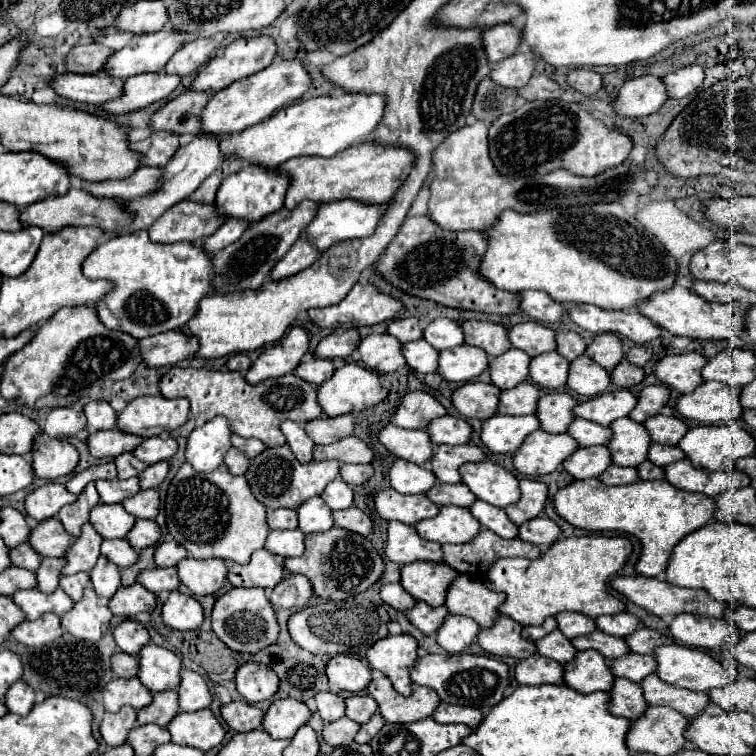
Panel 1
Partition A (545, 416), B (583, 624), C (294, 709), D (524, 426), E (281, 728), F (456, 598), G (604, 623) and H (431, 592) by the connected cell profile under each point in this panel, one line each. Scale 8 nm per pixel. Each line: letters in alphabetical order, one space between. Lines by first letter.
A
B
C E
D
F
G
H

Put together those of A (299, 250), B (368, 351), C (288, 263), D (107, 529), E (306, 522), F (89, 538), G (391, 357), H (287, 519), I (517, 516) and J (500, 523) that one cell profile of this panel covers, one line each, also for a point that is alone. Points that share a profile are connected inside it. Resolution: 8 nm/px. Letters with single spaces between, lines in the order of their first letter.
A C
B G
D
E
F
H
I
J

